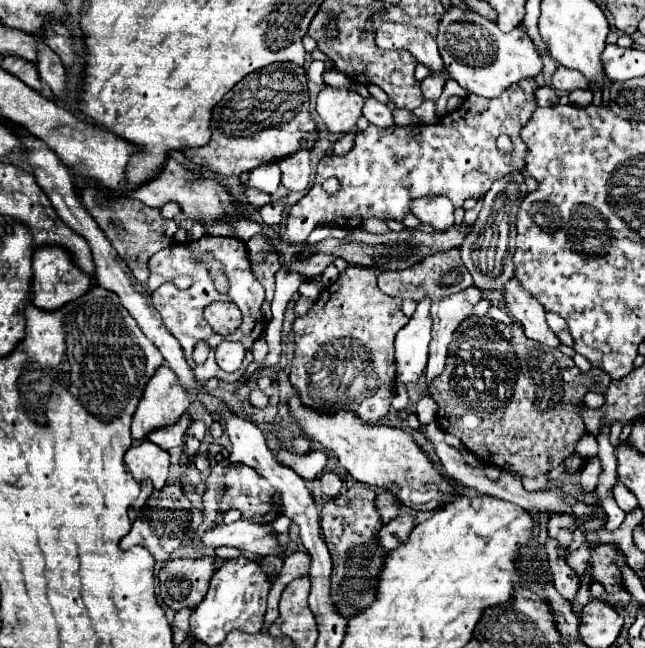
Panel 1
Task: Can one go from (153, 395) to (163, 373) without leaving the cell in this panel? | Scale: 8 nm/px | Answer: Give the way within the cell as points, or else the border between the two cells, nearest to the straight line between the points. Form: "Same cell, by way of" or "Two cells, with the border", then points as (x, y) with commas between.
Same cell, by way of (163, 387)

